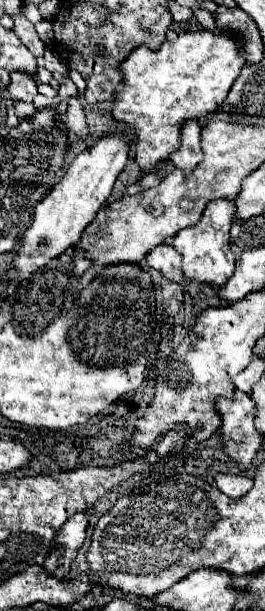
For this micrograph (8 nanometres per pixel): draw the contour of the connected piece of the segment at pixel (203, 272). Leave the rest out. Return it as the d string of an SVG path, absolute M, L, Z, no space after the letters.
M219 198L211 200L201 220L195 226L183 228L173 236L171 246L181 254L181 268L185 278L193 282L205 282L211 286L223 286L235 270L235 258L229 248L229 228L233 222L233 202Z

